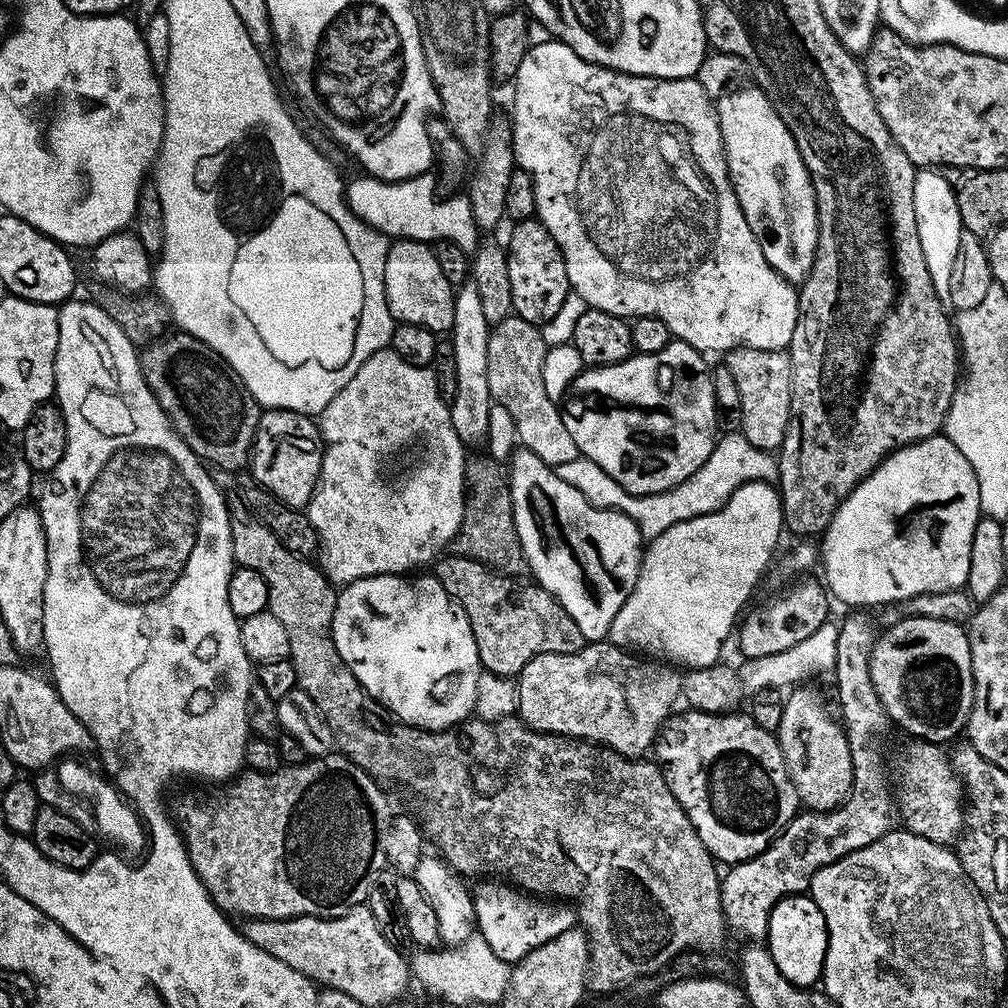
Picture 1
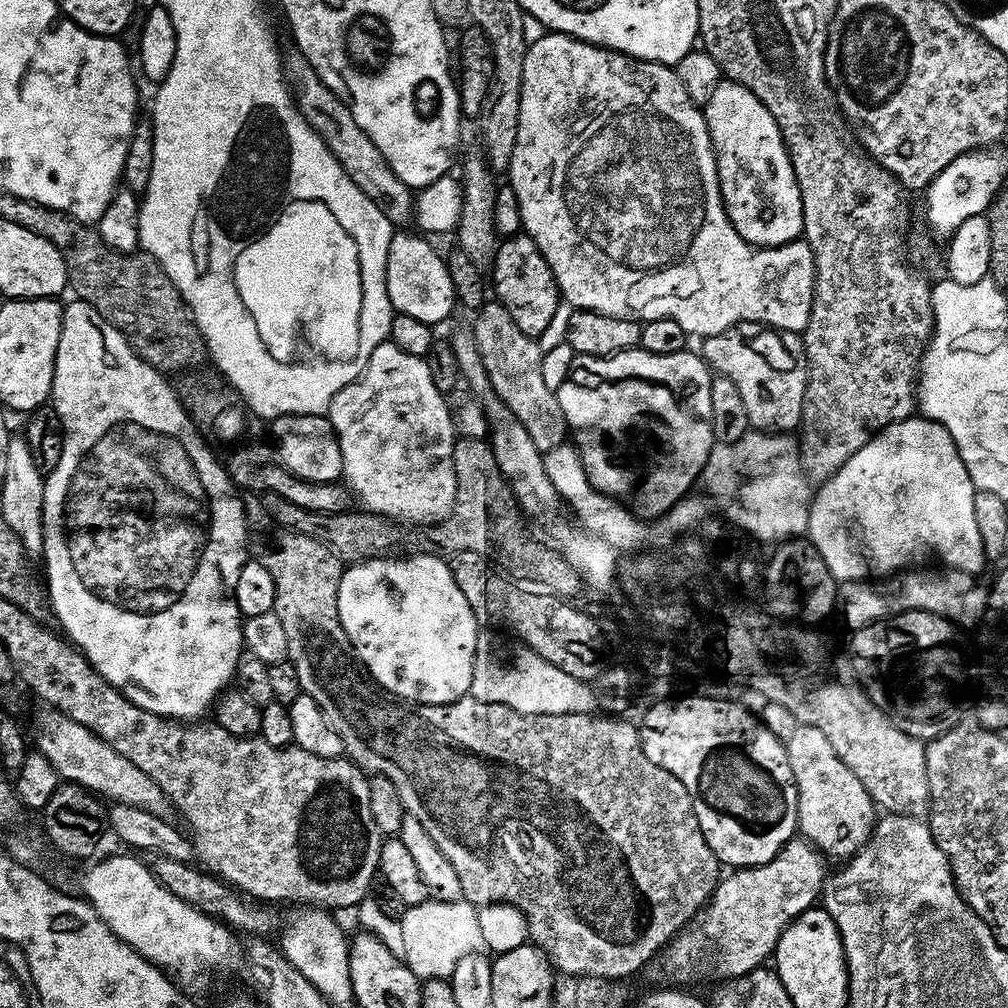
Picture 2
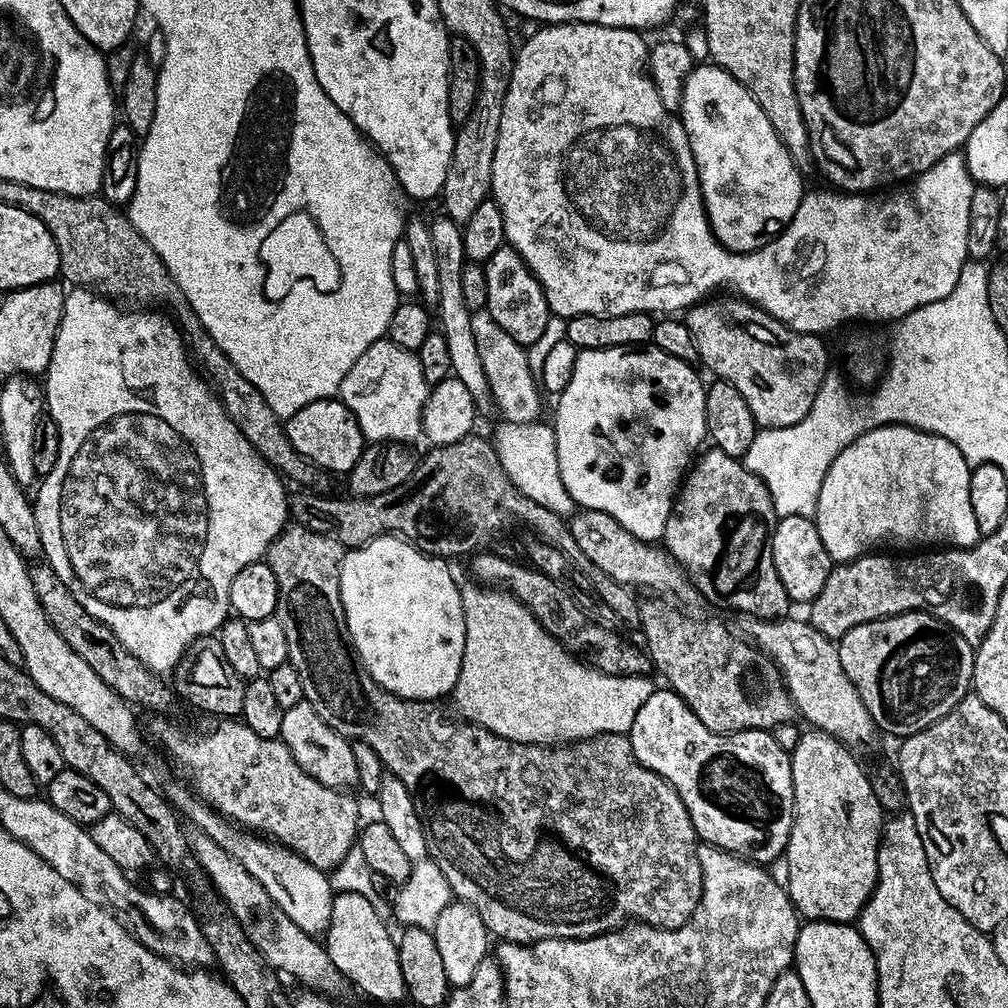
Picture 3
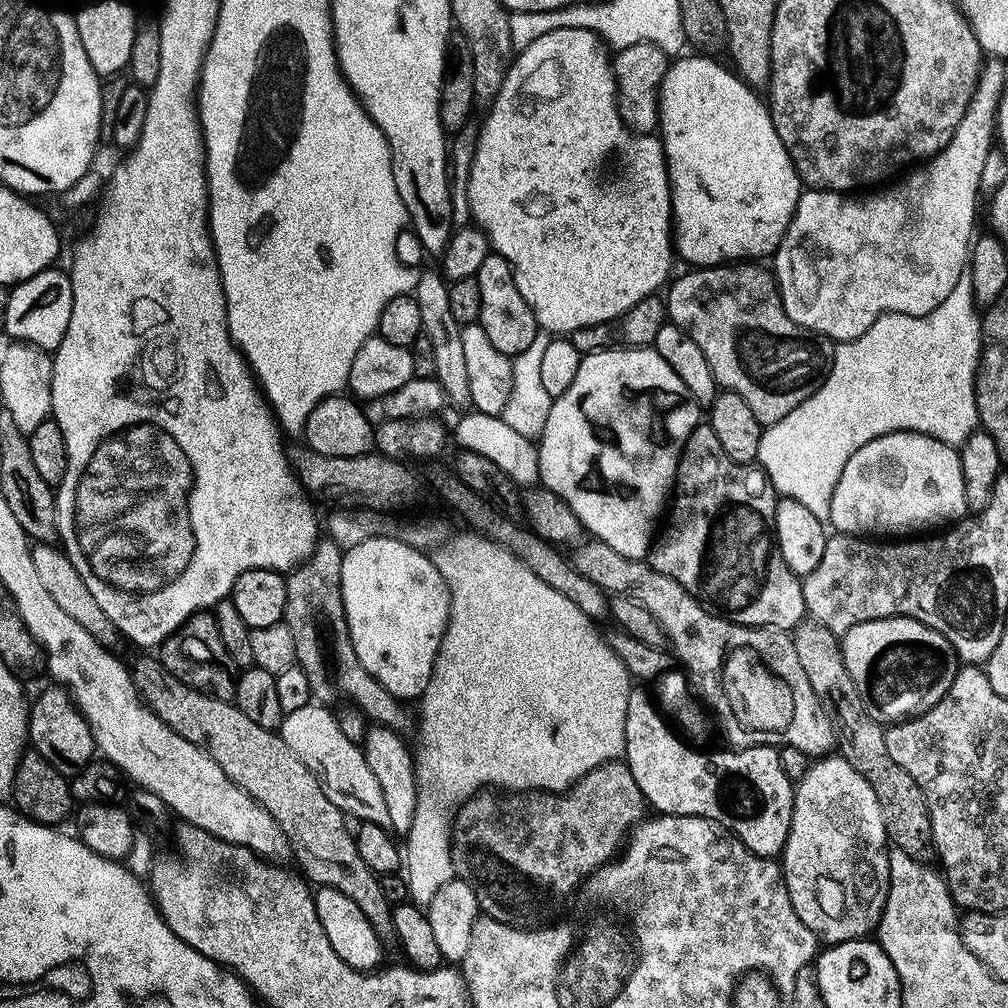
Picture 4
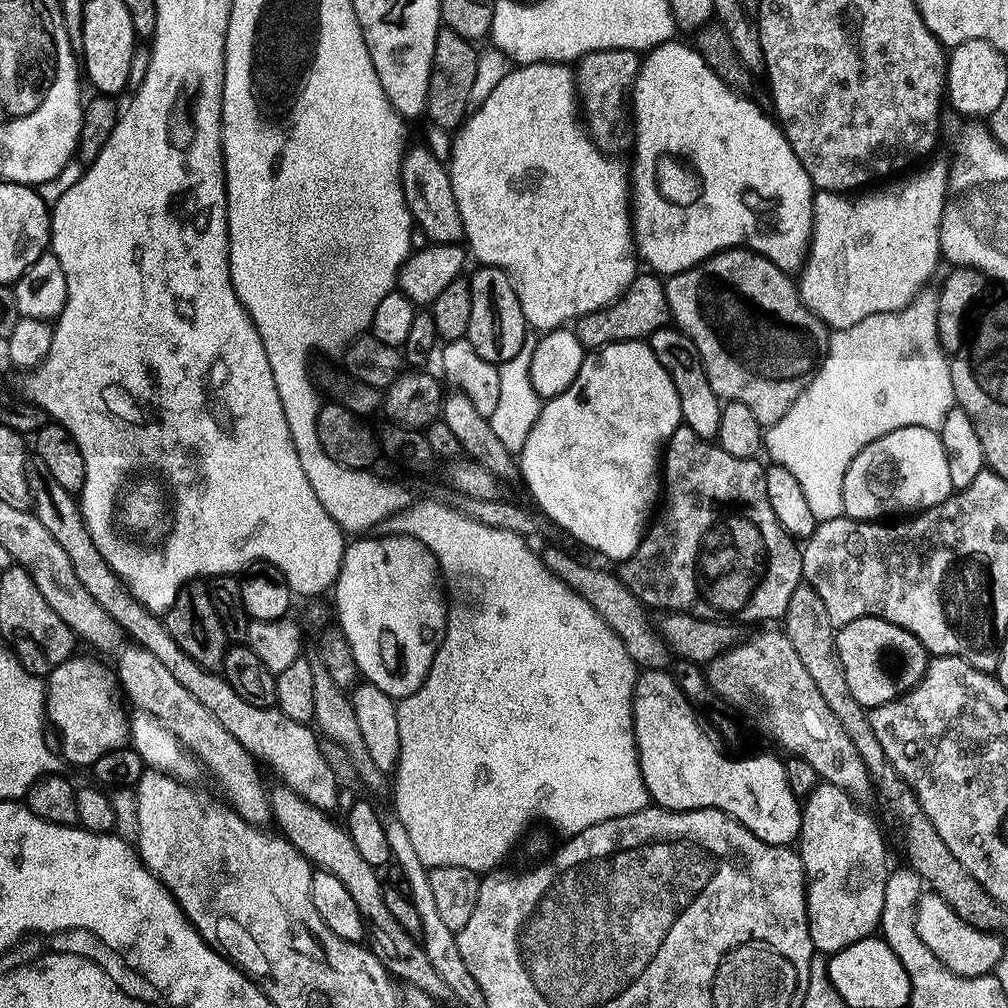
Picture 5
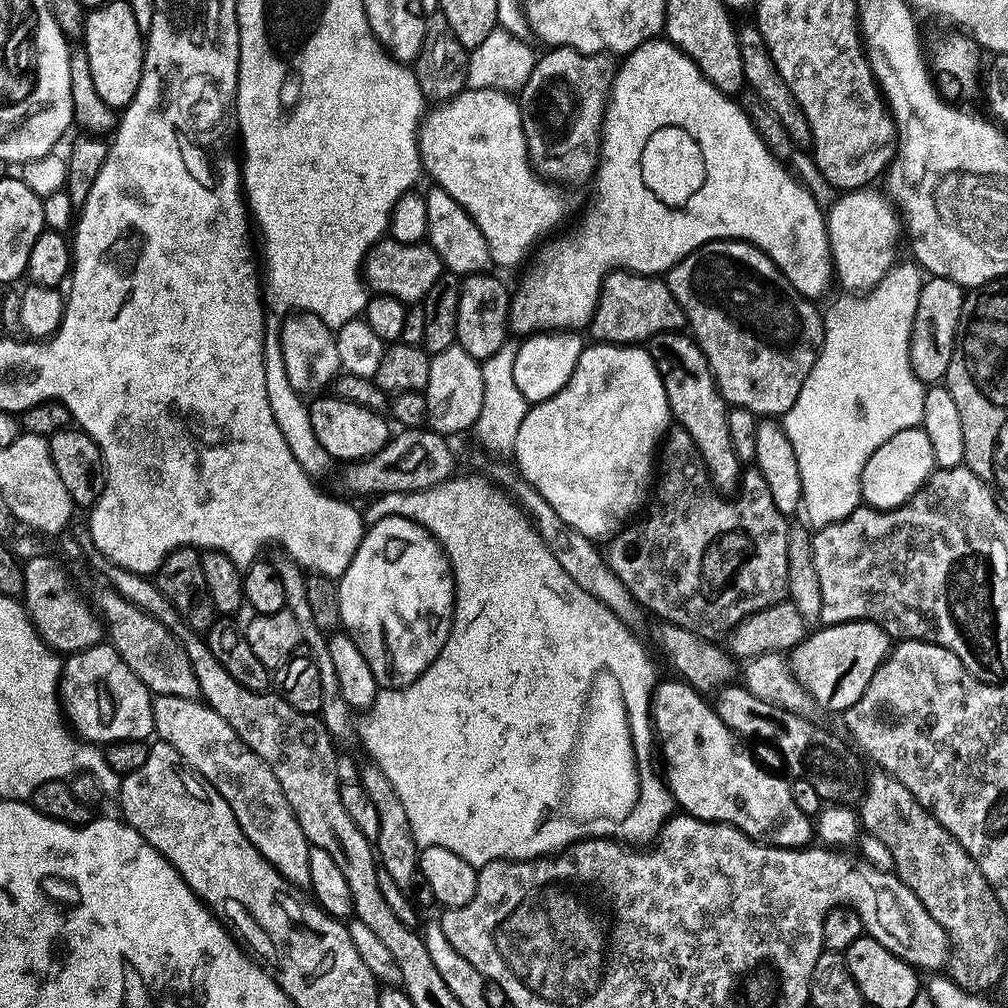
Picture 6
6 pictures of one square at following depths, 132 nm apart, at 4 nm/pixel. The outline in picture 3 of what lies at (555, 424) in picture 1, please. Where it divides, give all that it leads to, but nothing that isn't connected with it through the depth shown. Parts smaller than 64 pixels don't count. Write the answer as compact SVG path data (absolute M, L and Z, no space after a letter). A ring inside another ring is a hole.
M486 310L472 313L472 329L478 354L482 358L482 370L486 370L486 382L490 386L495 411L500 411L501 417L510 423L531 424L539 421L542 388L527 360L527 347L514 342L514 338L510 338L510 334L506 334L506 330L502 330L502 326L498 326L498 322L494 322Z

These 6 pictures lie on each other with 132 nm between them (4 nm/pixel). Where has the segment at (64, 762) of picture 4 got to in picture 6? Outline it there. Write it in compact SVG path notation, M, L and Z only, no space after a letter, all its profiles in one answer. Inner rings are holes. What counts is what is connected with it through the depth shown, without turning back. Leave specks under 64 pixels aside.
M107 642L67 657L60 674L60 698L63 715L70 721L75 735L87 743L107 746L119 740L147 741L148 735L153 735L153 693Z

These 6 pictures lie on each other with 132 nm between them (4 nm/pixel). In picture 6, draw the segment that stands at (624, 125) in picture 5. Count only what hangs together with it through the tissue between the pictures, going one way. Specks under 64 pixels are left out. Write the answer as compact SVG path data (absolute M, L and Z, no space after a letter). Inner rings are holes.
M555 46L545 52L518 93L528 159L539 176L557 186L589 183L600 164L600 135L617 61L607 52L579 52Z

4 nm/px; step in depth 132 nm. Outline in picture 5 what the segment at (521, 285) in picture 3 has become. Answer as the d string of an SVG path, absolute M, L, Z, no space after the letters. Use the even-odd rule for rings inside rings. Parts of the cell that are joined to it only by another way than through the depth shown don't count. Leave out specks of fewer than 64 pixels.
M487 266L477 267L473 276L467 277L470 286L470 326L466 339L474 352L486 362L497 366L514 358L523 348L528 323L522 314L522 306L518 302L518 294L514 294L514 286L510 278L500 268Z

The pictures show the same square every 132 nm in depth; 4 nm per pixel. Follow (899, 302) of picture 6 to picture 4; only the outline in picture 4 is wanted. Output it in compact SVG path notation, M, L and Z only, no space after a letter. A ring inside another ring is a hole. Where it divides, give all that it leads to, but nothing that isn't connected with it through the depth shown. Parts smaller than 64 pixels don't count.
M965 274L961 276L960 281L954 286L954 290L950 290L950 294L946 294L946 302L942 302L931 312L925 316L907 316L901 312L886 312L883 316L879 316L874 322L874 326L870 326L870 330L866 330L866 334L862 334L857 340L846 340L836 344L836 353L834 354L834 362L830 374L820 385L820 388L811 396L806 398L806 402L802 402L794 410L790 410L790 414L786 414L786 418L782 418L782 422L770 424L764 428L762 434L762 442L760 443L760 454L758 457L759 467L764 469L768 476L768 481L776 489L781 497L789 496L798 502L802 502L802 506L806 506L806 510L810 510L810 514L814 514L822 521L828 520L830 514L830 498L834 494L834 486L838 486L838 478L842 474L842 470L846 466L846 462L854 453L862 446L866 446L866 442L870 442L879 436L885 436L887 432L921 432L924 436L932 436L938 442L959 446L966 442L966 438L972 432L977 431L980 415L976 409L976 365L980 363L980 326L982 323L981 313L978 311L978 305L975 298L972 297L972 278L971 275Z

